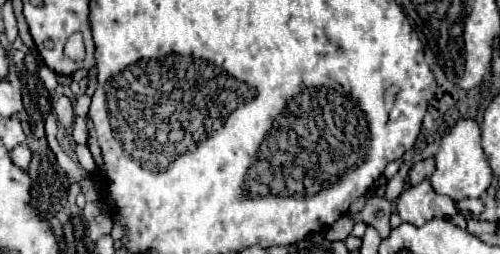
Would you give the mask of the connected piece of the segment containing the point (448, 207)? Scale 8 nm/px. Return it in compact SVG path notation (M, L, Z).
M424 180L418 186L408 186L400 194L400 198L396 200L396 212L400 214L402 222L420 228L428 220L454 216L462 210L448 196L438 196L430 182Z

